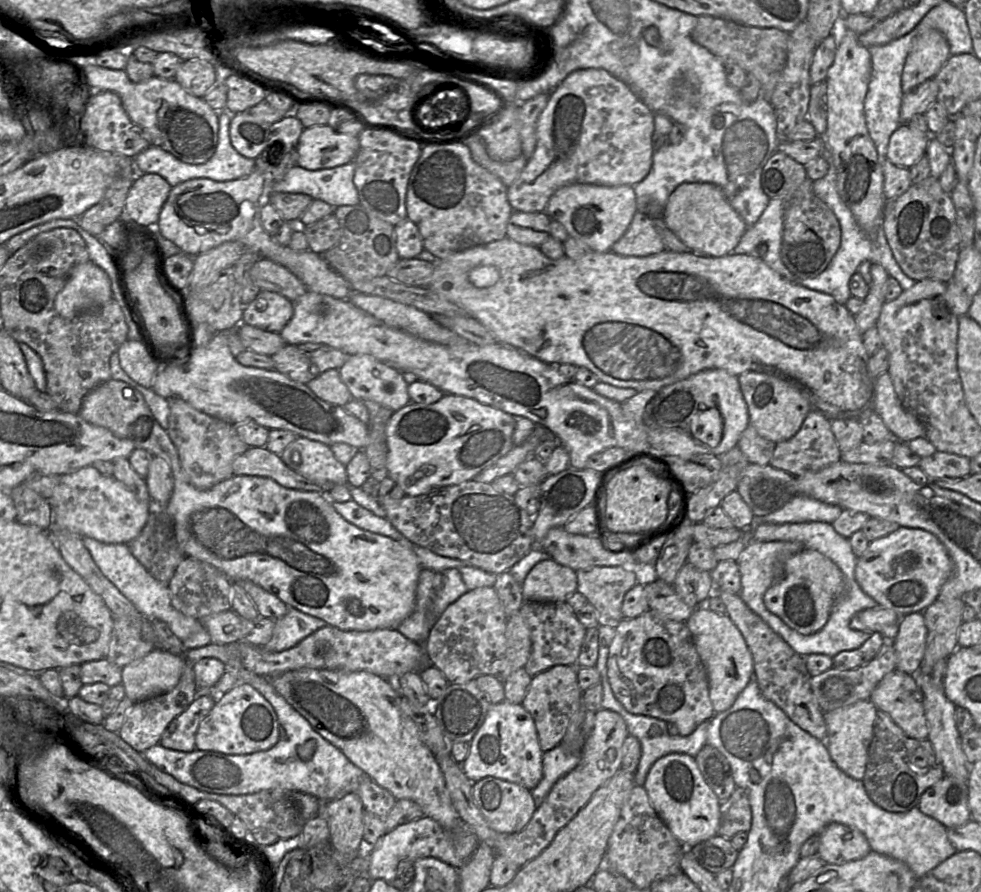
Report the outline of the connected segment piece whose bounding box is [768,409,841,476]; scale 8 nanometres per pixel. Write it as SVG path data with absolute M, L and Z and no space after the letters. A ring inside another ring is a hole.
M812 409L804 419L799 431L790 439L776 443L768 465L786 471L793 476L819 471L841 460L841 451L831 429L831 420L823 413Z

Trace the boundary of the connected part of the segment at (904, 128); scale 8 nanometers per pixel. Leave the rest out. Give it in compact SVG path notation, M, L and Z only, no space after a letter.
M901 123L890 137L886 158L896 166L910 168L926 155L930 136Z

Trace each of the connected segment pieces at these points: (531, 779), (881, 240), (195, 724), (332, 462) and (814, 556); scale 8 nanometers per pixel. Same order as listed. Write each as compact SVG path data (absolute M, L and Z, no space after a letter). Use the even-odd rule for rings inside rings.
M506 700L492 706L482 726L474 735L470 751L461 768L471 782L491 776L534 789L543 777L543 759L535 722L521 705Z
M830 159L827 174L823 178L813 181L812 191L828 205L840 224L841 242L836 254L822 273L814 278L806 278L798 283L796 279L781 266L775 255L773 260L773 245L771 245L770 242L769 249L767 248L764 255L760 256L760 259L768 267L793 283L800 284L812 290L830 294L839 304L844 306L847 300L852 296L849 289L850 278L855 272L857 272L858 267L864 261L878 263L883 266L889 277L895 278L902 288L907 286L912 287L916 283L915 280L908 277L900 268L884 235L882 227L880 226L874 233L869 234L859 226L850 209L842 201L837 191L836 170Z
M200 692L189 707L168 725L162 734L160 745L182 752L195 750L199 724L210 713L215 701L215 694Z
M297 437L280 456L289 468L308 479L335 483L335 487L326 495L331 501L347 502L351 500L346 467L337 460L330 446L304 437Z
M803 549L784 563L783 575L764 594L766 608L796 632L809 635L828 622L832 607L845 588L839 567L818 551Z

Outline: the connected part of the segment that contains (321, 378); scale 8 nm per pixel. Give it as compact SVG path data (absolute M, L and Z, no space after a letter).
M329 369L306 384L320 399L331 404L344 406L351 399L351 393L343 383L338 369Z

